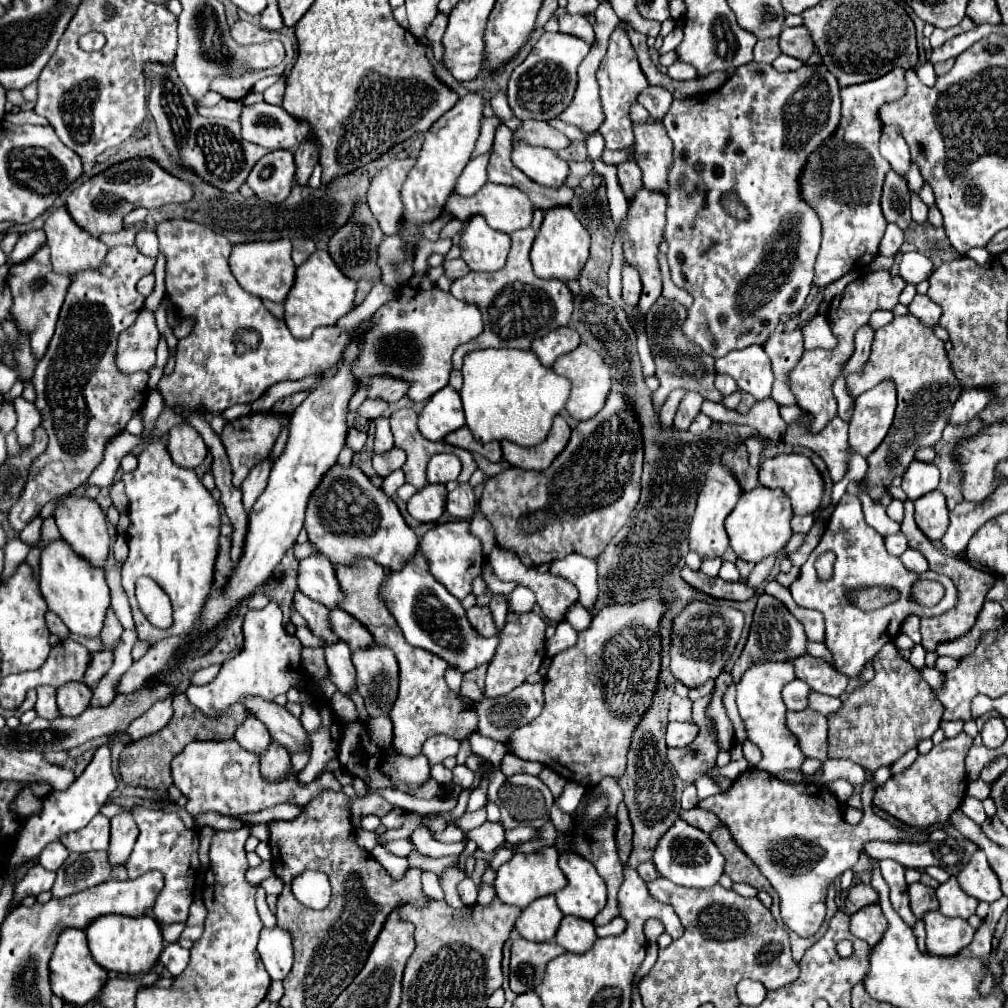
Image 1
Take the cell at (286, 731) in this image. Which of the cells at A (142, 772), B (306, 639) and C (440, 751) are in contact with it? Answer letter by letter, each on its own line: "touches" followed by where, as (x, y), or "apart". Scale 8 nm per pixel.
A: touches (244, 708)
B: apart
C: apart

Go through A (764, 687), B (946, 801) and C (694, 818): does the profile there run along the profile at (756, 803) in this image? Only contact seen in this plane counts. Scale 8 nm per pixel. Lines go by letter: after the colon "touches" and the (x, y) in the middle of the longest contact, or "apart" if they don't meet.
A: touches (765, 771)
B: touches (915, 828)
C: touches (711, 812)

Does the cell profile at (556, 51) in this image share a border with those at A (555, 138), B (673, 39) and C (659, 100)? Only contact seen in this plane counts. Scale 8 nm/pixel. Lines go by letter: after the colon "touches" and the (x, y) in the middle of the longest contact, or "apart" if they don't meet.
A: touches (534, 119)
B: apart
C: apart

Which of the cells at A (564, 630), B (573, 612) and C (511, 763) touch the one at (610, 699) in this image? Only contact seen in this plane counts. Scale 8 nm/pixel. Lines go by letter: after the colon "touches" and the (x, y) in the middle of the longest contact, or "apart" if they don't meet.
A: touches (567, 647)
B: touches (588, 625)
C: touches (518, 756)

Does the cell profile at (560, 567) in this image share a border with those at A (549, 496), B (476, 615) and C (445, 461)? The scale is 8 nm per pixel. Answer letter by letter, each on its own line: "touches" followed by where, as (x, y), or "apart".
A: touches (573, 553)
B: apart
C: apart

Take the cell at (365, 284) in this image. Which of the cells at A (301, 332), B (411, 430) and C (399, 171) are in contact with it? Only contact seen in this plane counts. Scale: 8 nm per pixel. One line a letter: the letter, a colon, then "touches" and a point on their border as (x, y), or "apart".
A: touches (345, 274)
B: apart
C: touches (374, 217)

